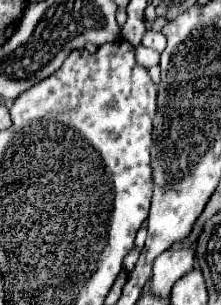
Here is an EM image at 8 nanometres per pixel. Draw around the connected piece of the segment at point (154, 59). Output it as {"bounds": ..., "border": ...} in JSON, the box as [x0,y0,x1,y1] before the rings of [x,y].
{"bounds":[136,45,160,69],"border":[[[140,45],[140,47],[136,47],[136,59],[138,59],[138,63],[142,67],[150,69],[152,65],[158,65],[160,63],[160,53],[154,51],[154,49],[148,49],[144,45]]]}

